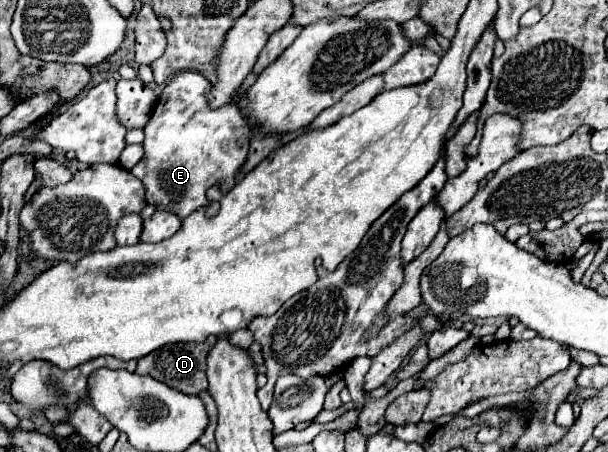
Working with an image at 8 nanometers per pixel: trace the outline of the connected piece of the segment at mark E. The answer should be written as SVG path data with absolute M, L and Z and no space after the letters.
M181 72L179 76L169 80L145 128L145 142L143 142L145 156L131 170L131 174L137 176L145 186L147 204L155 206L157 210L173 212L179 218L187 218L197 208L211 206L211 202L207 200L207 190L211 186L219 186L221 194L227 192L235 184L235 176L239 168L243 166L243 160L247 158L249 126L245 118L241 116L239 106L231 102L217 110L207 108L207 88L209 86L211 82L205 76L199 76L199 72Z

